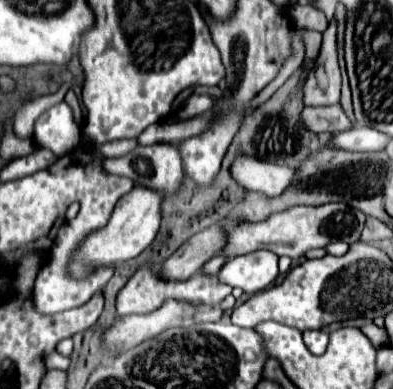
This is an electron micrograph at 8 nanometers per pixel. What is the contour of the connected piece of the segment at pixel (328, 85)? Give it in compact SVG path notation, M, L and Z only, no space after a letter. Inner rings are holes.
M329 20L327 30L323 32L323 46L317 66L309 72L305 80L303 100L305 106L331 106L339 104L341 90L341 72L337 62L337 22Z

